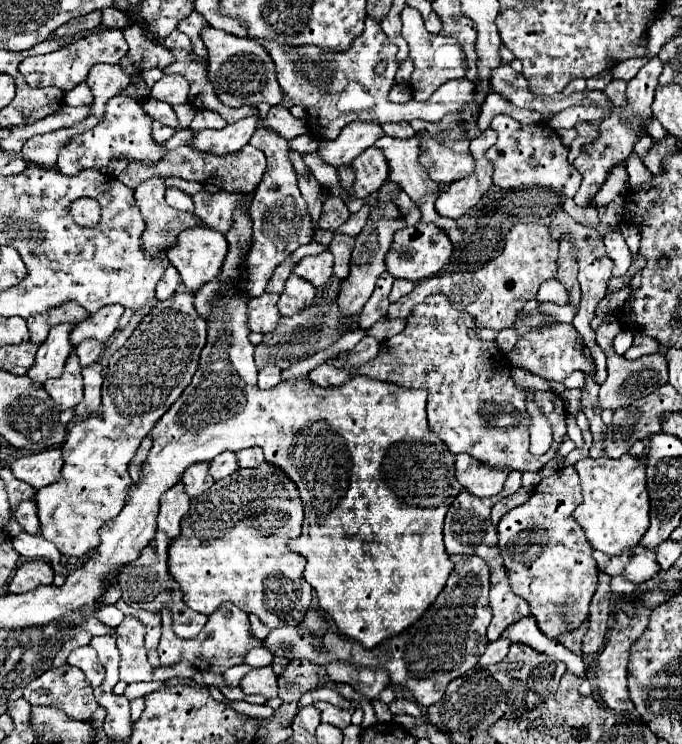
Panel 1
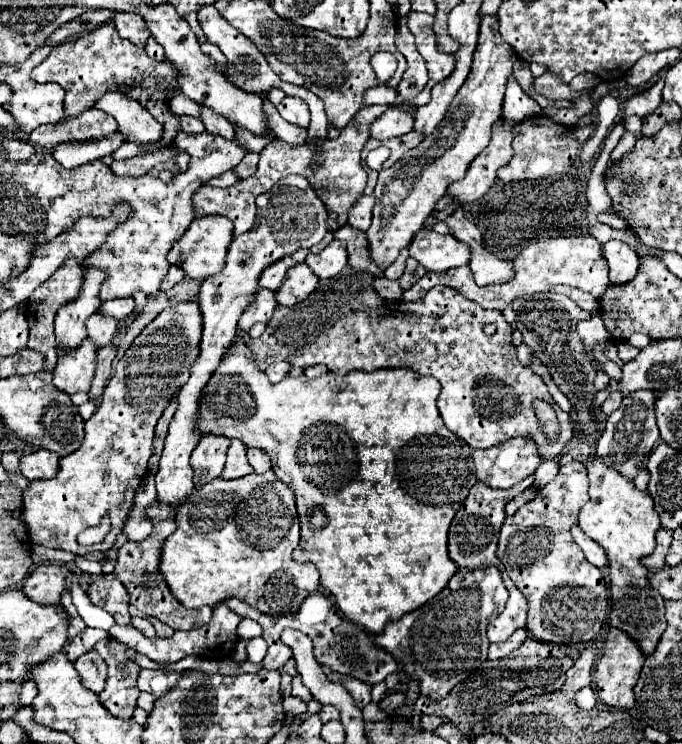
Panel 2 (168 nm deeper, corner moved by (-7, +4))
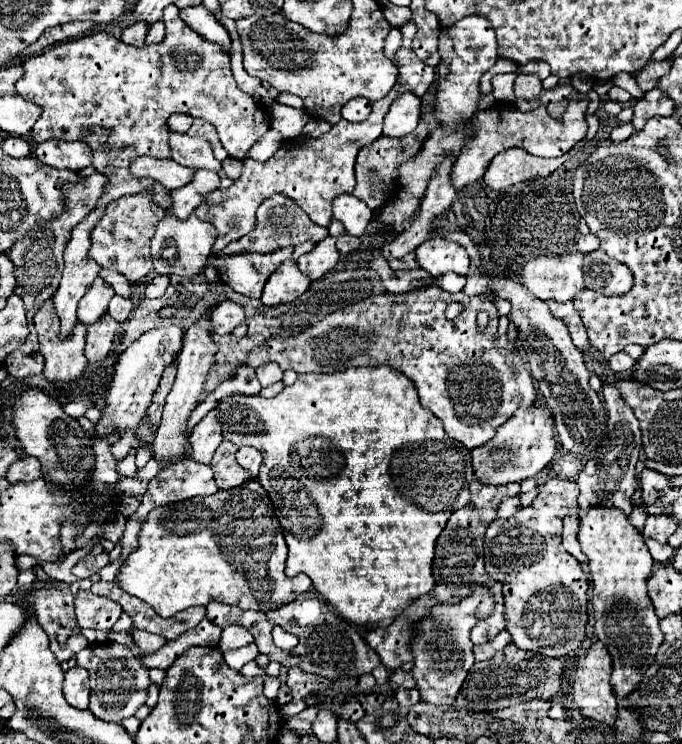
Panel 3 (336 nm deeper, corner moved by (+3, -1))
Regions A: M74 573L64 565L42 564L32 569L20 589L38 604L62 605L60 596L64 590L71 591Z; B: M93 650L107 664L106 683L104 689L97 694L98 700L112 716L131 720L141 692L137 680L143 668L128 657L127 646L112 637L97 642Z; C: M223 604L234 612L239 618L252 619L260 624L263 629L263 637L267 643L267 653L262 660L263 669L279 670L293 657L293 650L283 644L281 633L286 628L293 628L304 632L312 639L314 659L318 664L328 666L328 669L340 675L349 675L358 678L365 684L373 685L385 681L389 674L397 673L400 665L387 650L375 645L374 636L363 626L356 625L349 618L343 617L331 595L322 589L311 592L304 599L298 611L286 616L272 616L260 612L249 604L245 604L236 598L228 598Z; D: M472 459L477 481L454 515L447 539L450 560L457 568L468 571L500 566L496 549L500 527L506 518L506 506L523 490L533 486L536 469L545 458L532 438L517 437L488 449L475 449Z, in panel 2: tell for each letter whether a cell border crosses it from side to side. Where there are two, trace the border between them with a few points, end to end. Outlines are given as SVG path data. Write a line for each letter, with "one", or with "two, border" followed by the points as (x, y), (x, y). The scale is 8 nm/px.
A: one
B: one
C: one
D: two, border (533, 475), (528, 475), (506, 488), (491, 487), (484, 482), (477, 481)

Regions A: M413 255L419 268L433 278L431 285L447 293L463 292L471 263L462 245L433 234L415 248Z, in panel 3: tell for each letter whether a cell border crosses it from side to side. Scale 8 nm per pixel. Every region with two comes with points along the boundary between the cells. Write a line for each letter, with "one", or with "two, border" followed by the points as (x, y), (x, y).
A: two, border (464, 276), (457, 272), (449, 271), (433, 278)

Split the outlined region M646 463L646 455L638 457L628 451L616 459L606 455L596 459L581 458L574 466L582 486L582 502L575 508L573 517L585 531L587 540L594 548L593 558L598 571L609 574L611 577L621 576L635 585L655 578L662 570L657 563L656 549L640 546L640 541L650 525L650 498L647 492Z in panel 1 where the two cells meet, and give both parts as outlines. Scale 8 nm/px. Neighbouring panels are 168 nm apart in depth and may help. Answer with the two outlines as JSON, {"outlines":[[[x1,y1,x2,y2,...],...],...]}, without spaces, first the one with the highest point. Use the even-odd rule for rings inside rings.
{"outlines":[[[630,452,623,453,623,455,619,458,609,458,608,456,603,456,603,458,593,459,592,457,581,458,575,464,575,470,577,471,577,475,580,479,580,484,582,486,582,502,575,508,573,517,577,520,577,523,581,528,585,531,587,540,589,540,590,545,595,550,600,552,604,552,604,554,608,554,611,556,622,554,625,549,634,548,637,545,640,545,641,539,647,533,647,529,650,525,650,498,649,493,647,492,647,474,646,474,646,455,643,456,635,456,630,454]],[[640,545,625,549,622,554,614,556,594,549,593,558,598,571,611,577,621,576,635,585,655,578,662,570,657,563,656,549]]]}

